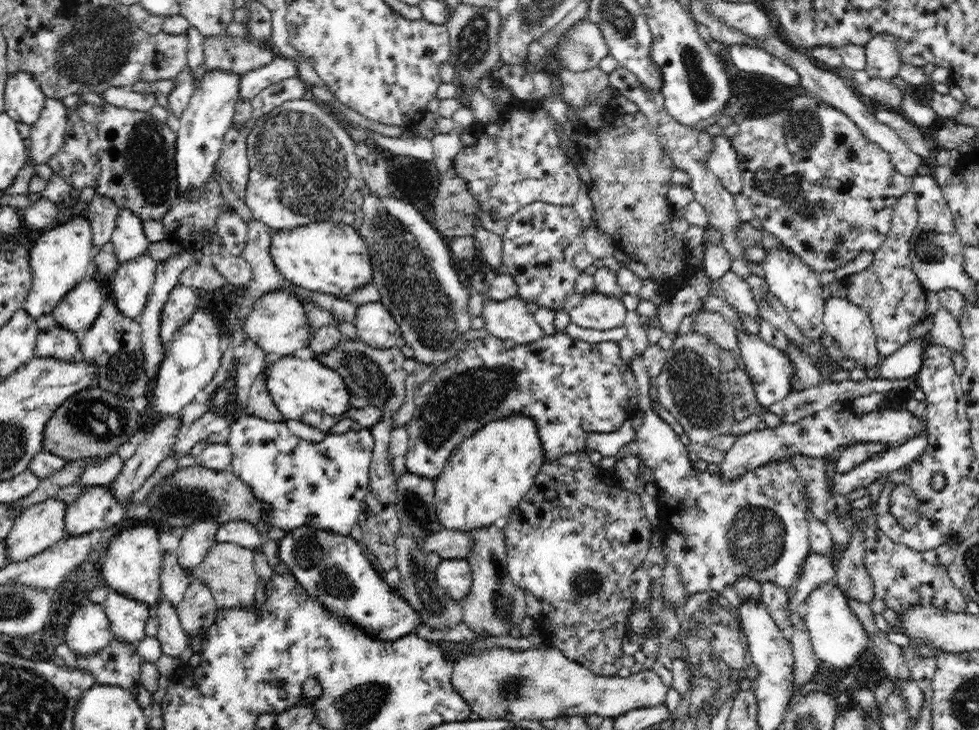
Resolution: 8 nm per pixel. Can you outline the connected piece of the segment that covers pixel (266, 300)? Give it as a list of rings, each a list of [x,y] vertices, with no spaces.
[[[275,292],[260,296],[252,310],[242,320],[242,331],[246,341],[252,341],[262,352],[270,357],[283,357],[294,350],[307,347],[310,330],[307,326],[306,311],[303,309],[303,302],[294,299],[288,292]]]

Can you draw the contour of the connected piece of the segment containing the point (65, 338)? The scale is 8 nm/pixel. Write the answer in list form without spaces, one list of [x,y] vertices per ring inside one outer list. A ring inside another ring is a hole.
[[[56,325],[48,332],[39,332],[35,354],[58,362],[75,362],[79,354],[79,335],[68,333]]]

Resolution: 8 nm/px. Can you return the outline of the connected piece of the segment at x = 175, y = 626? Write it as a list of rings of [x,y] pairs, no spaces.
[[[160,596],[154,616],[159,622],[158,632],[155,637],[160,643],[162,656],[172,657],[177,660],[184,648],[190,645],[185,630],[182,628],[177,609],[170,606],[170,603],[164,600],[163,596]]]

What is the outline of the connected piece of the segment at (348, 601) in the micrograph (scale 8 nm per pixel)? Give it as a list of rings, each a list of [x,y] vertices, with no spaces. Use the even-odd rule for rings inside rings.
[[[301,526],[286,532],[278,540],[276,556],[284,564],[315,602],[322,603],[335,615],[352,622],[366,631],[373,639],[396,640],[413,633],[413,628],[421,623],[415,608],[412,608],[397,591],[390,591],[382,581],[383,574],[376,573],[364,555],[364,547],[350,536],[342,536],[327,530]]]

